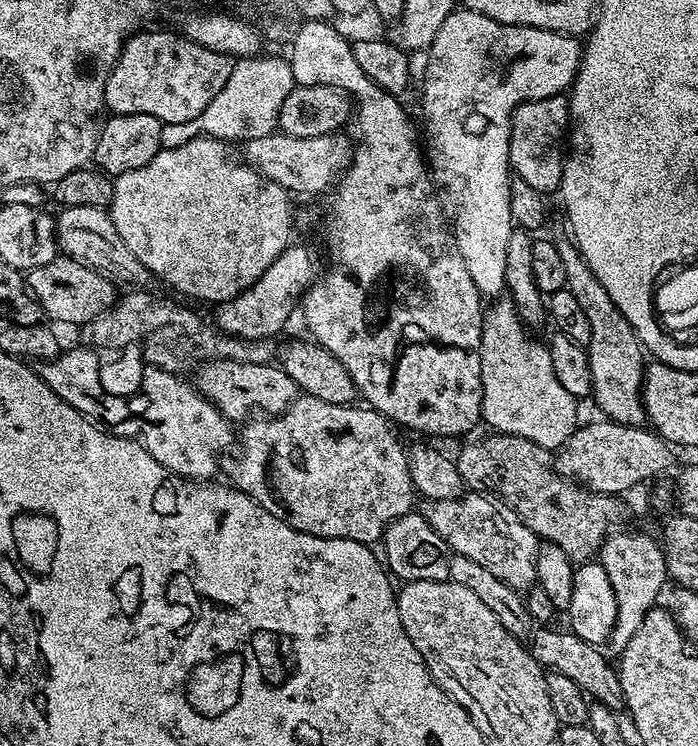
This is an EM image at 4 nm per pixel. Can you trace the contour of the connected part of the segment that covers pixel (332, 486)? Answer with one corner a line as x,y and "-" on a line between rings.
300,394
297,395
296,401
286,411
281,412
280,415
271,418
256,418
248,422
253,422
253,424
245,423
243,425
245,428
241,432
239,429
238,432
240,457
237,460
230,461
228,464
228,472
232,475
231,483
239,488
241,492
245,492
250,498
254,498
254,502
258,502
266,510
270,510
270,514
274,514
274,518
282,518
282,522
286,522
294,530
302,530
312,537
346,538
347,540
353,540
359,544
369,546
376,541
383,541
384,532
388,529
388,524
397,520
399,516
405,516
408,512
413,511
414,508
414,504
412,504
414,489
412,486
412,474
408,469
406,444
403,444
396,437
397,429
388,417
382,415
381,412
376,411
371,406
363,406
364,408
356,407
322,402
322,398

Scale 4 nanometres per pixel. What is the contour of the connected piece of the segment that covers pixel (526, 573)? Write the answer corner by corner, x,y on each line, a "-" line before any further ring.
468,490
451,502
426,504
422,508
424,519
434,526
455,555
470,558
470,562
478,562
478,566
486,566
494,578
502,578
502,582
514,589
525,590
536,584
538,537
525,524
517,522
511,511
501,507
491,495
480,490

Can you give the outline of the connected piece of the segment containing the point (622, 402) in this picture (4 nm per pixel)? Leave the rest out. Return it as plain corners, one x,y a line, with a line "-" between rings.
571,239
555,241
558,255
566,269
566,282
570,294
582,305
586,319
590,322
590,342
586,345
590,378
592,379
591,399
601,408
603,415
618,424
643,425
646,420
644,398
644,373
646,371
646,353
636,331
626,322
626,318
614,306
614,298
606,294
606,286
598,282
594,270
580,256

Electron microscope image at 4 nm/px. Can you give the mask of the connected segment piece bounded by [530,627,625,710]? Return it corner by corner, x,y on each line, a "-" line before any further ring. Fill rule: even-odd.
548,628
535,629
531,637
530,651
534,659
545,668
558,674
566,674
593,701
605,704
607,708
620,710
625,707
624,691
620,681
620,673
612,664
603,656
601,649
597,645
586,642
578,638
572,631
563,630
564,632
551,632

